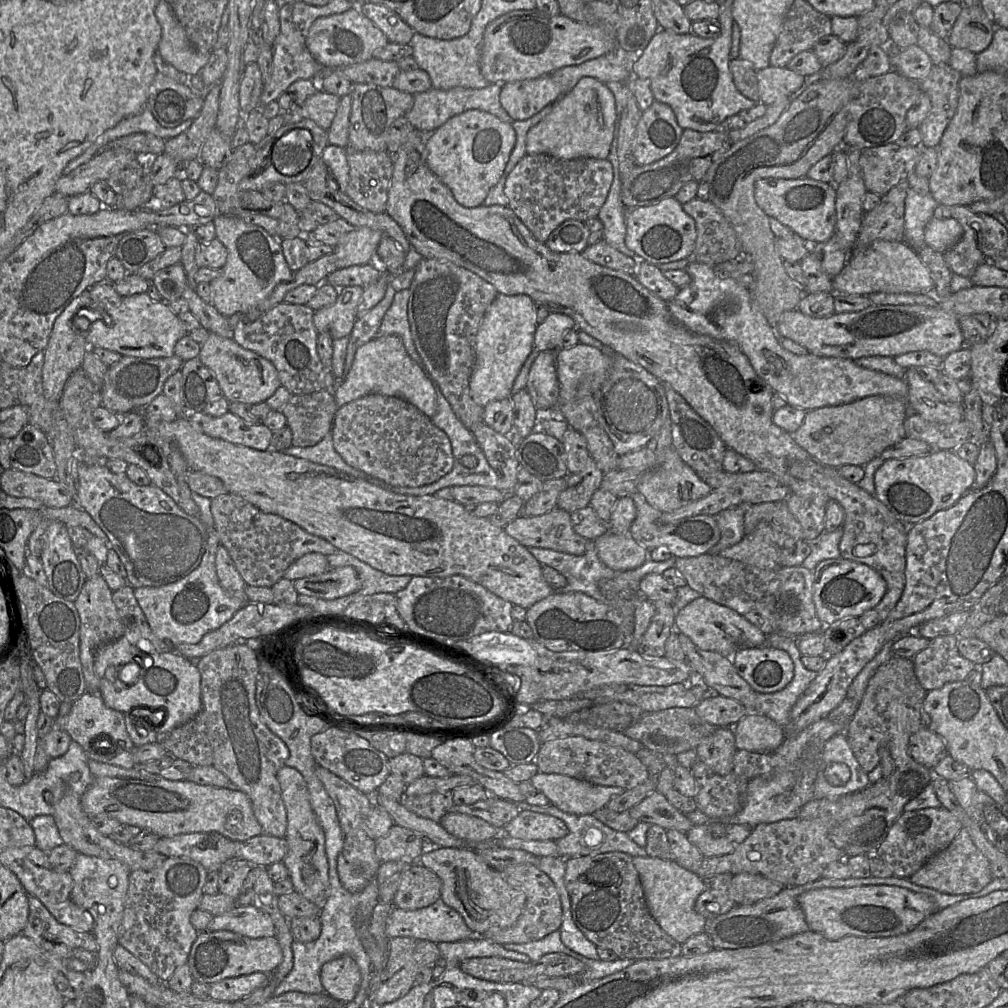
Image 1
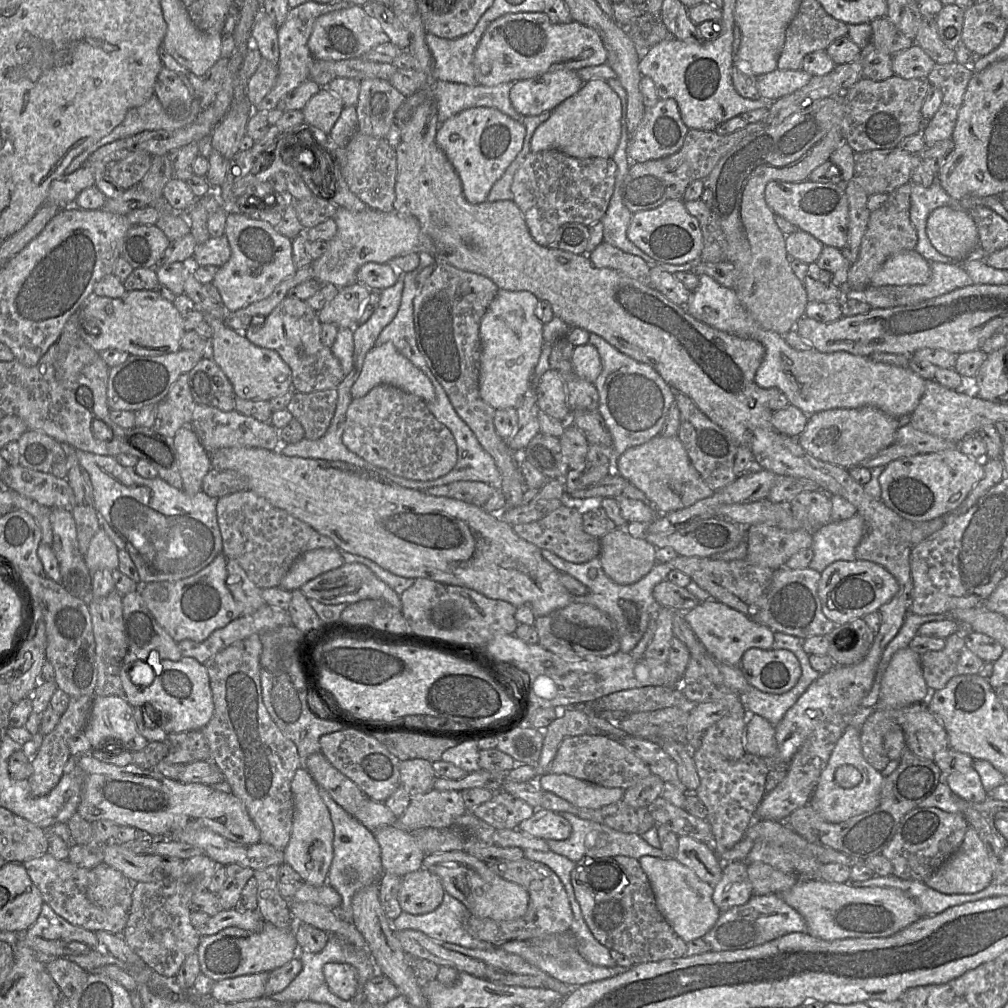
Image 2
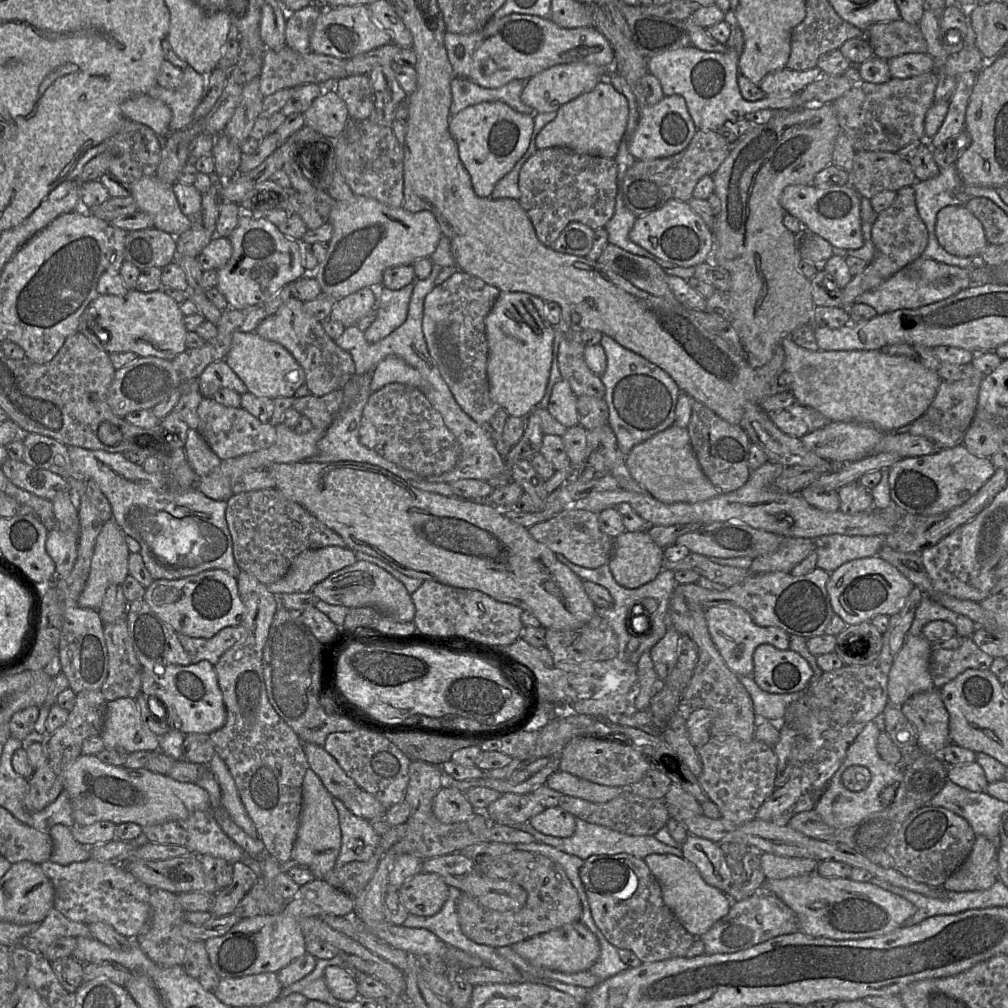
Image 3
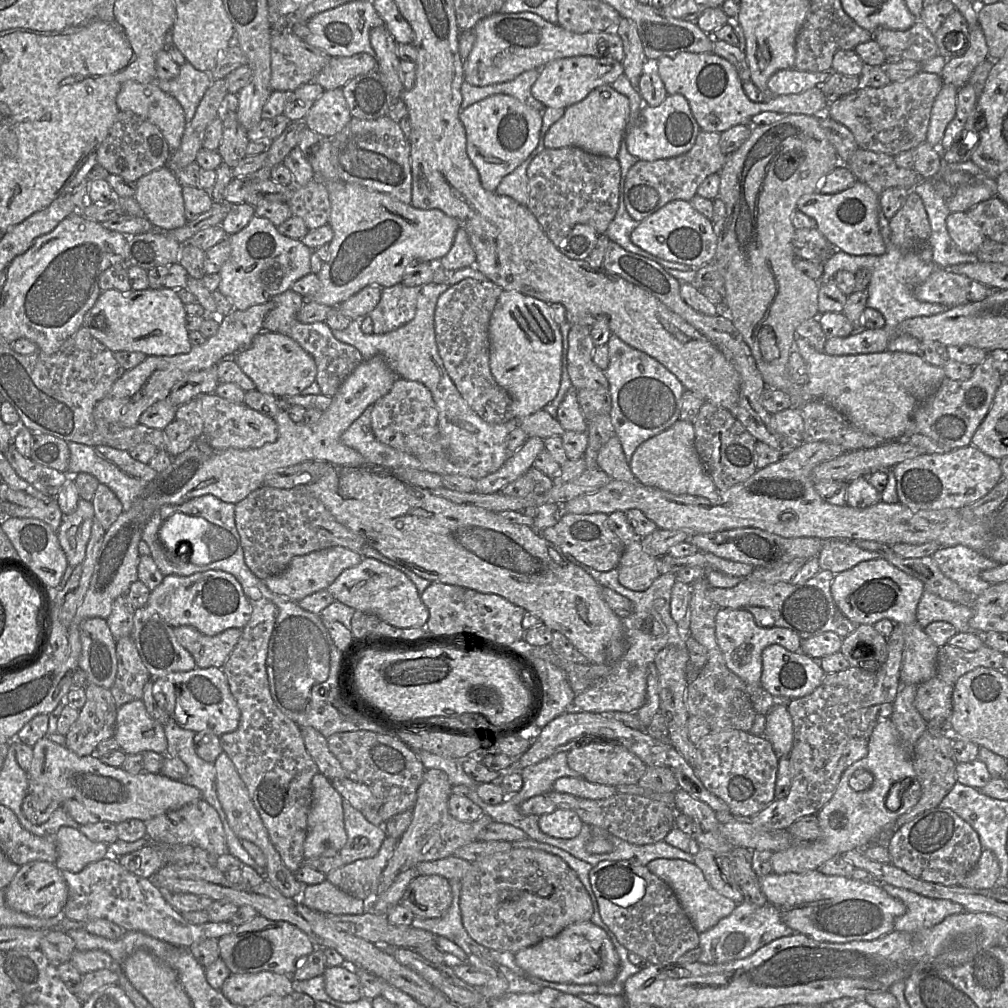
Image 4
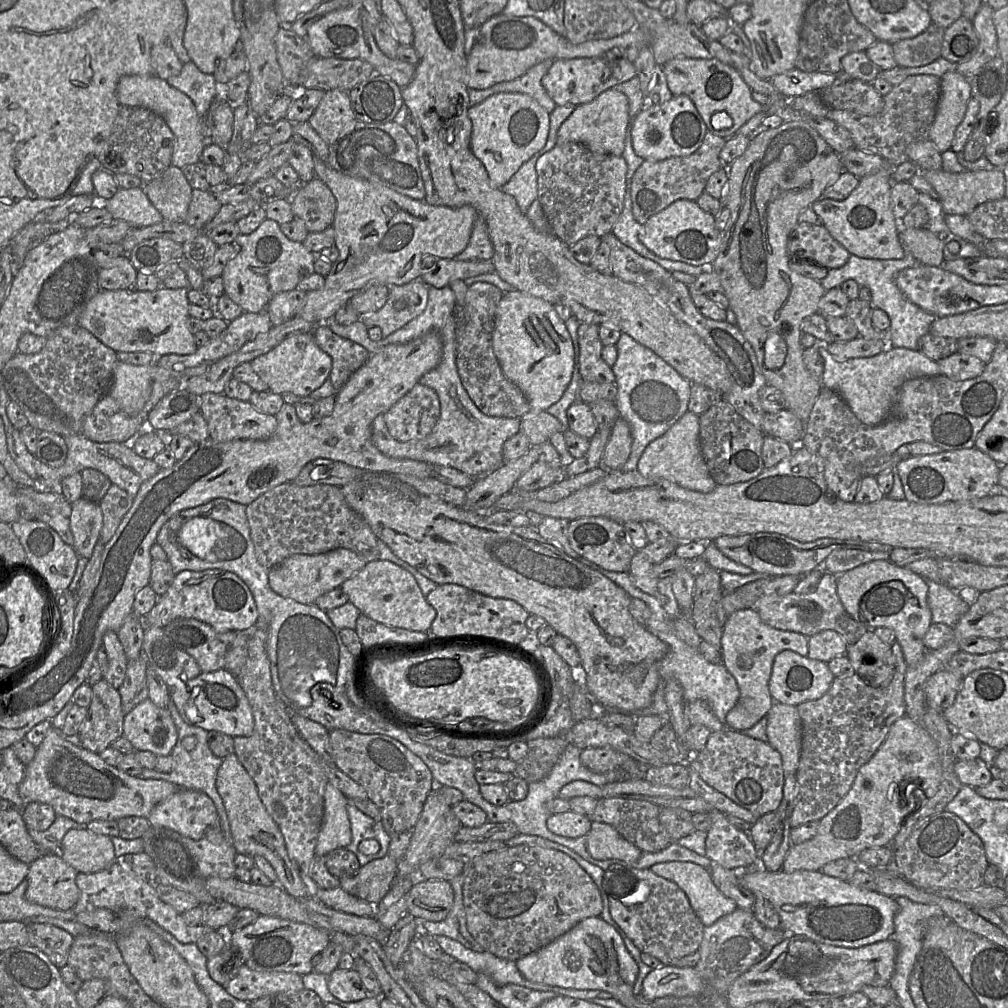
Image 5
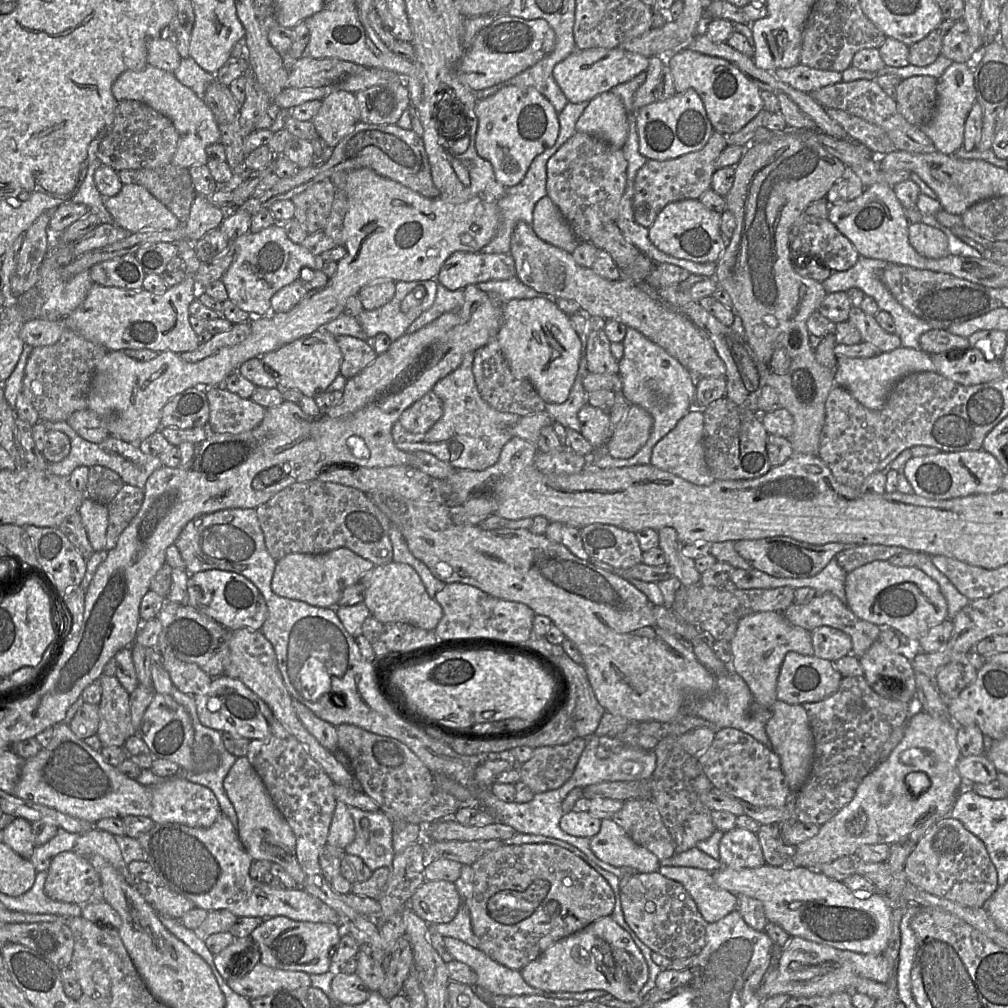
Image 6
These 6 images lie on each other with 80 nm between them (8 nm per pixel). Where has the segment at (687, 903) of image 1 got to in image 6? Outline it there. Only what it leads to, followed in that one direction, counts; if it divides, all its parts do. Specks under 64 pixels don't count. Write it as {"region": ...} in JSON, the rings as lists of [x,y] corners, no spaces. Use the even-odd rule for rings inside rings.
{"region":[[[660,866],[658,873],[686,889],[708,924],[738,909],[736,895],[719,888],[709,871],[693,867]]]}

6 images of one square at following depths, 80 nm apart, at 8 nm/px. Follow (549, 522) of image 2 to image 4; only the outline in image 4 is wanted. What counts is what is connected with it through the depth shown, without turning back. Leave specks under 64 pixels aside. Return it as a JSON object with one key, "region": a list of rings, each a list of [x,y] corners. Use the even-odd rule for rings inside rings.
{"region":[[[563,512],[557,524],[544,529],[539,534],[557,546],[562,553],[569,554],[582,564],[600,572],[615,569],[625,549],[625,544],[608,526],[608,515],[602,513],[570,514]]]}

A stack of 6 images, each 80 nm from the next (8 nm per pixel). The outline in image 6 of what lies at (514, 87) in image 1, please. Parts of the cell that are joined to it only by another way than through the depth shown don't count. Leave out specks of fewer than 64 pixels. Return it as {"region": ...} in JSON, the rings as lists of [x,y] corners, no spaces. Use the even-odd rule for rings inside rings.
{"region":[[[620,47],[576,49],[555,65],[553,77],[568,102],[588,102],[597,95],[610,91],[614,86],[627,82],[646,71],[648,65],[649,57],[626,51]]]}

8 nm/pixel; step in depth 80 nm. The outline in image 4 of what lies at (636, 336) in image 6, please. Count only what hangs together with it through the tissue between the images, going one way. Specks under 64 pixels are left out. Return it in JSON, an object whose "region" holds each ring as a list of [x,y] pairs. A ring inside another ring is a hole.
{"region":[[[612,334],[606,345],[609,350],[609,366],[605,370],[605,376],[611,395],[609,414],[625,459],[629,463],[639,445],[667,430],[679,419],[681,397],[685,388],[660,362],[629,346],[616,335]]]}

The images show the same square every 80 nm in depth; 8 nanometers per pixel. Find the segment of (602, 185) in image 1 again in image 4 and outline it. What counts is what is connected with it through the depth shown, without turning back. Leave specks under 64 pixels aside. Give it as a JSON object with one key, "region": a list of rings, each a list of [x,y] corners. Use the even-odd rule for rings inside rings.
{"region":[[[569,146],[545,148],[527,168],[527,209],[535,216],[546,236],[558,247],[576,224],[586,224],[604,234],[619,204],[620,164],[616,158],[594,155]]]}

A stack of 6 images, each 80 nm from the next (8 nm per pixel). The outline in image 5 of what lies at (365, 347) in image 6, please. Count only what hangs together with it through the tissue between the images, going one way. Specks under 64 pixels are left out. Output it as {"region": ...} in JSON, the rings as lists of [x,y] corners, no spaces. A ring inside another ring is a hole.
{"region":[[[325,323],[317,324],[312,335],[319,348],[331,357],[332,367],[328,380],[336,391],[371,356],[360,344],[333,333]]]}

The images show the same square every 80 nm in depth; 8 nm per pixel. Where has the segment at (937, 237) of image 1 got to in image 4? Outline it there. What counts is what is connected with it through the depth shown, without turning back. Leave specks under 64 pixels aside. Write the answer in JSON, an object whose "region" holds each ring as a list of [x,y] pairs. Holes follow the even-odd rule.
{"region":[[[953,212],[946,218],[947,232],[955,247],[963,254],[976,254],[987,239],[967,212]]]}

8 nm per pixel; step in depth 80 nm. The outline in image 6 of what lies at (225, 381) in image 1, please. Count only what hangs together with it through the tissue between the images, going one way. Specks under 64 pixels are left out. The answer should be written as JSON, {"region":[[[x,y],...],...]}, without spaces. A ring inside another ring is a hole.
{"region":[[[318,329],[260,357],[266,370],[275,378],[279,389],[297,389],[304,396],[312,398],[328,391],[340,373],[342,359],[336,336],[325,329]]]}

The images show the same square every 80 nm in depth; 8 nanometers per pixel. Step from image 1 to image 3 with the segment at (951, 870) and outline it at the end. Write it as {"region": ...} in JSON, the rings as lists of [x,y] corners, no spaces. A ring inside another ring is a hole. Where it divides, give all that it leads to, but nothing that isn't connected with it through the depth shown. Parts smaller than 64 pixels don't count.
{"region":[[[984,836],[975,838],[972,850],[963,864],[942,885],[947,892],[974,892],[990,888],[998,880],[995,845]]]}

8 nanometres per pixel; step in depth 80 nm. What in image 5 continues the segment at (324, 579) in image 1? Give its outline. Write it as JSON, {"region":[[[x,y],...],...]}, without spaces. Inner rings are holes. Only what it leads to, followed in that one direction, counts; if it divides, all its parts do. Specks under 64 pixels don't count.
{"region":[[[378,559],[367,562],[359,572],[343,582],[339,588],[348,596],[349,602],[357,607],[362,614],[390,627],[429,632],[436,616],[435,609],[427,602],[414,576],[407,570],[387,560]]]}

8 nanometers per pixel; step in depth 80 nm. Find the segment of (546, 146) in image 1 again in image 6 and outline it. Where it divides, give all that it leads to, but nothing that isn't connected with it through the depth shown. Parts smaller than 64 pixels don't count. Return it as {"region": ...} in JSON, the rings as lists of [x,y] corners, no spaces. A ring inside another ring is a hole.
{"region":[[[606,91],[588,101],[575,130],[622,149],[628,134],[628,117],[621,99]]]}

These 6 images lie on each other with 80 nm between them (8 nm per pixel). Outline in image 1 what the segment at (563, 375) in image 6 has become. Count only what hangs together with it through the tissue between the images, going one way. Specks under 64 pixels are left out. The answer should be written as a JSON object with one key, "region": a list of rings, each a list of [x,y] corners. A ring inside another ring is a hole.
{"region":[[[498,293],[486,310],[475,339],[475,363],[469,381],[474,402],[484,407],[491,401],[509,399],[523,364],[533,351],[538,326],[531,297]]]}

